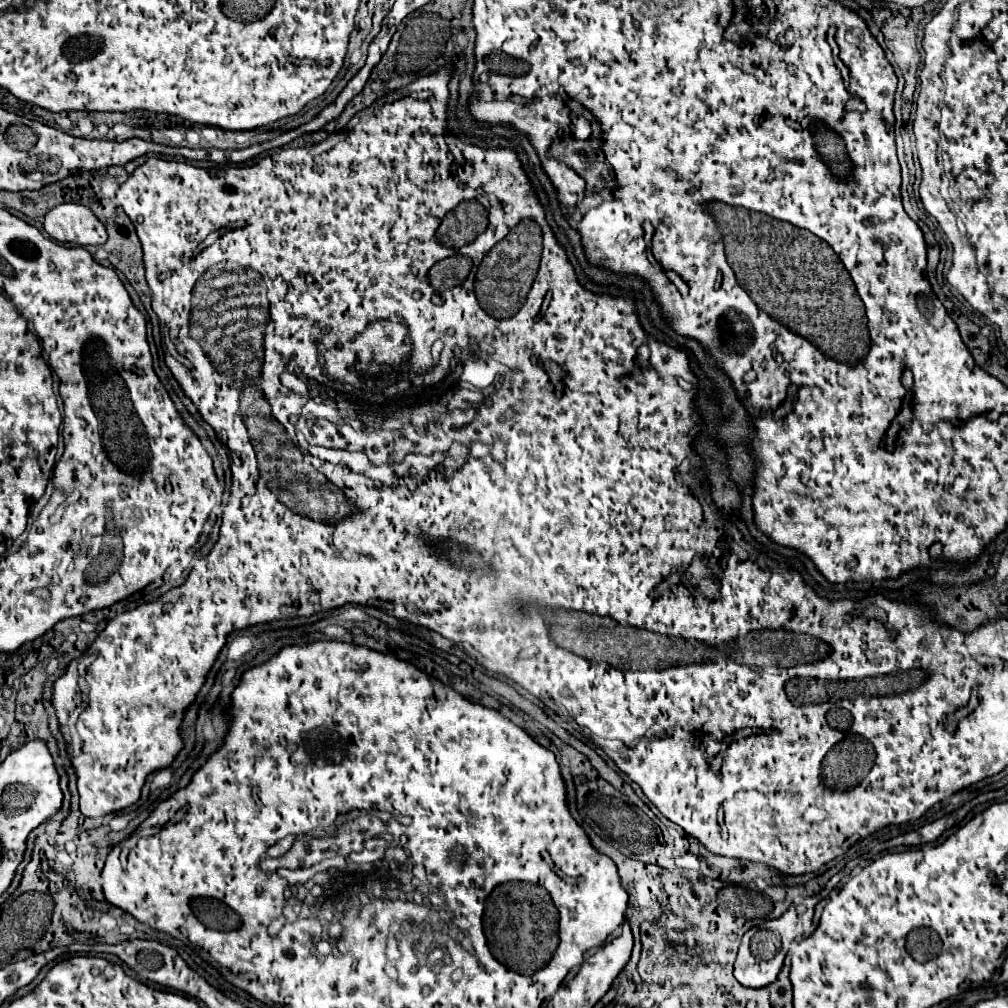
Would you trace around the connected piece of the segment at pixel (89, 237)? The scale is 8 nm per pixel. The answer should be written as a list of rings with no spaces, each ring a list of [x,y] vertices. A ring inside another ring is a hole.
[[[62,203],[50,209],[44,217],[46,233],[70,245],[102,245],[108,239],[106,225],[92,213],[90,207],[80,203]]]

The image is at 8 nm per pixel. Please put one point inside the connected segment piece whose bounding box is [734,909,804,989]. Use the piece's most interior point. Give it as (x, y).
(761, 956)

